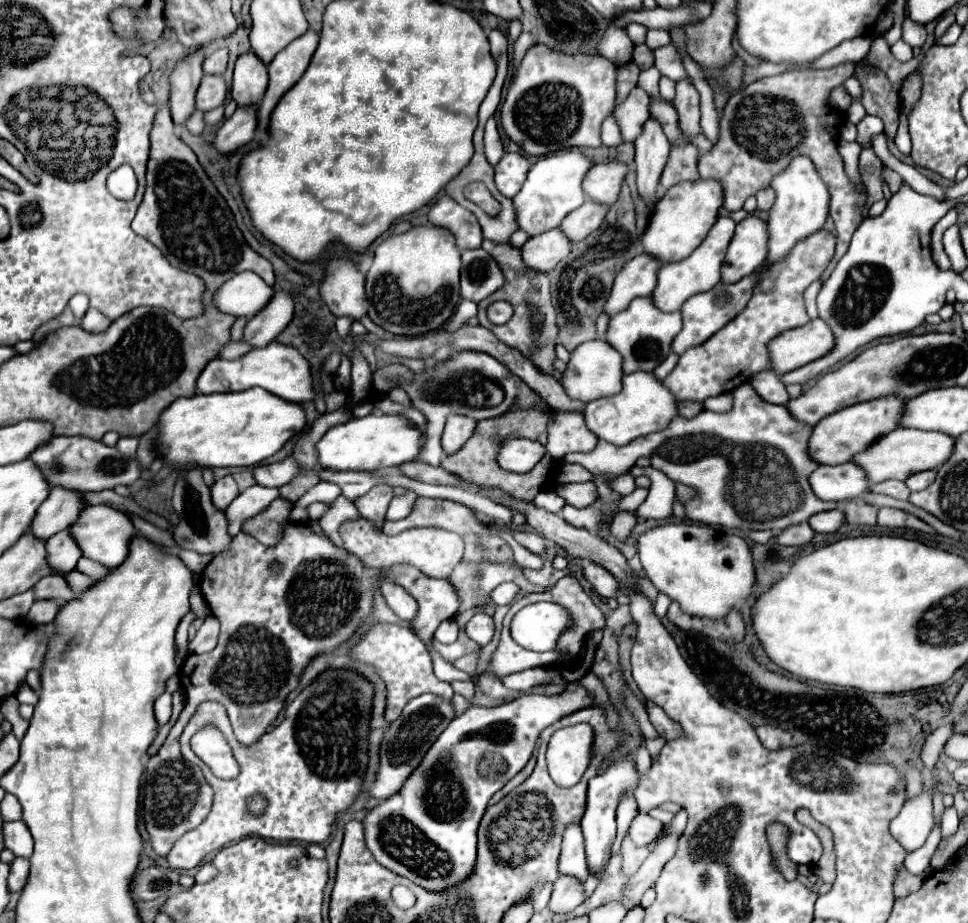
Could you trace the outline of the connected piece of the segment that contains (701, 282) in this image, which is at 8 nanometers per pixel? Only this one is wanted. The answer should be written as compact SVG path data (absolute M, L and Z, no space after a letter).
M720 217L716 221L716 225L710 229L708 237L702 241L702 245L698 249L694 249L692 255L688 255L686 259L674 261L674 263L664 263L660 267L658 285L654 289L654 301L656 301L658 309L680 311L680 307L686 299L690 299L696 293L710 291L720 281L720 267L726 257L726 249L730 245L734 229L736 229L736 223L732 217Z

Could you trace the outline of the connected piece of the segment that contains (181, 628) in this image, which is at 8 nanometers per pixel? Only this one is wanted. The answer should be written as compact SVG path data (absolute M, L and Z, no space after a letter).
M191 611L184 615L182 621L180 621L178 625L178 631L176 631L176 649L180 651L180 653L188 653L188 627L190 627L190 623L196 619L196 616Z

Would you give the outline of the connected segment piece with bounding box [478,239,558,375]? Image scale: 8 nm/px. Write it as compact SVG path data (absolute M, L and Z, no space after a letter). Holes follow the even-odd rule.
M484 239L482 247L496 257L500 269L504 269L506 275L506 285L500 289L500 293L494 293L492 297L484 299L478 303L478 319L480 325L488 327L502 343L506 343L512 349L518 349L524 357L532 359L536 369L540 369L546 375L554 375L554 361L556 361L556 337L558 337L558 327L556 327L556 311L550 301L550 277L544 271L536 271L532 267L526 267L522 261L522 251L518 247L512 247L510 243L496 243L490 239ZM494 301L508 301L514 307L514 317L506 325L494 325L486 317L486 309Z

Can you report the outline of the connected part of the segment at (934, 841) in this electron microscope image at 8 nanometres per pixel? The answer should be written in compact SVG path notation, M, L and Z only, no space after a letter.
M935 823L925 844L918 850L907 855L904 866L909 871L914 871L915 875L924 873L930 865L931 858L934 855L941 838L941 825L940 823Z

